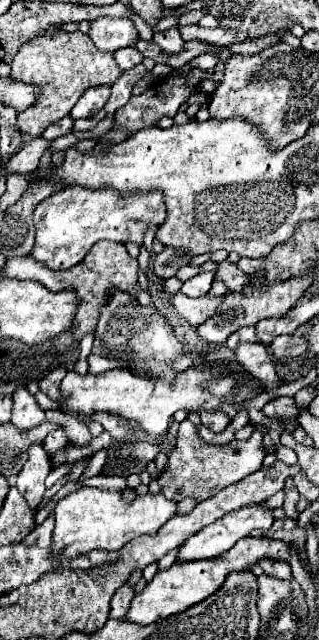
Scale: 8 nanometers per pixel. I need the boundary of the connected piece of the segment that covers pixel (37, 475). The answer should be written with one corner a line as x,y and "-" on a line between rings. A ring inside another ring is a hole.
32,445
28,451
28,461
22,467
20,475
18,475
18,483
16,489
22,493
22,497
26,499
28,507
36,509
38,503
42,501
42,495
46,491
44,479
50,473
50,457
44,451
42,445

